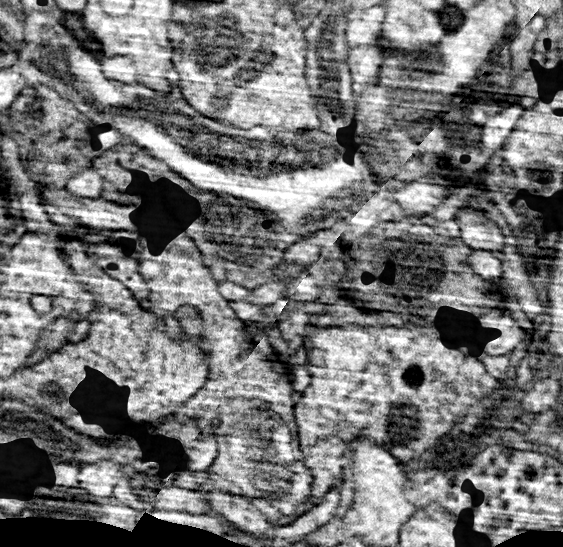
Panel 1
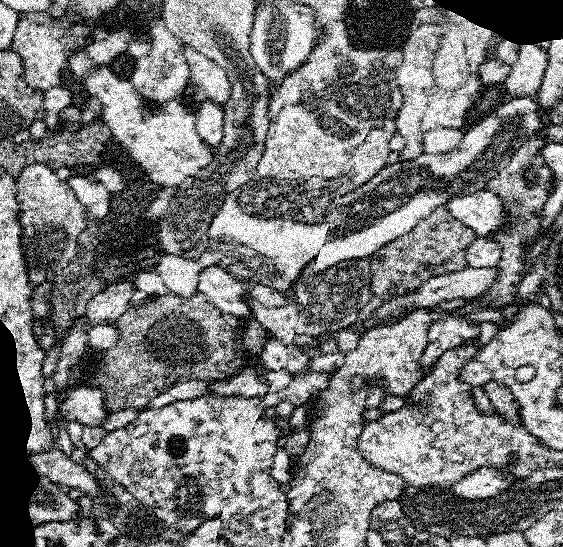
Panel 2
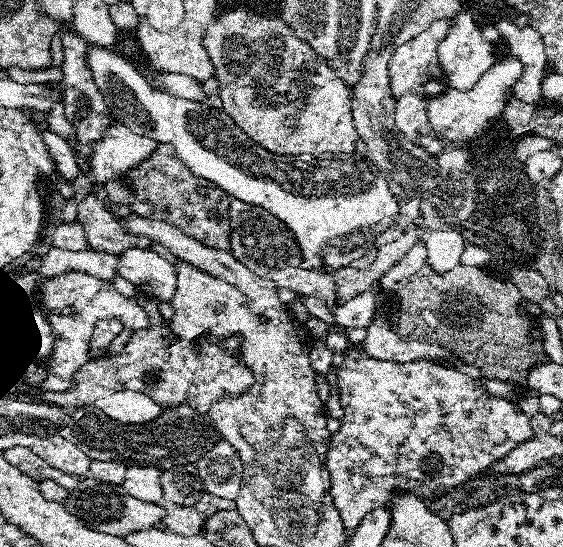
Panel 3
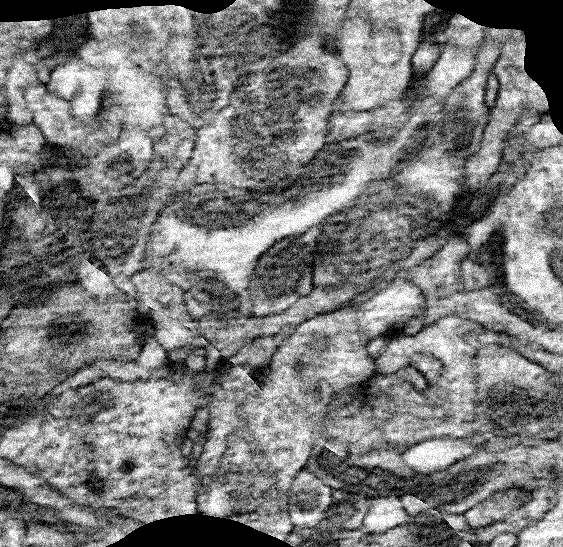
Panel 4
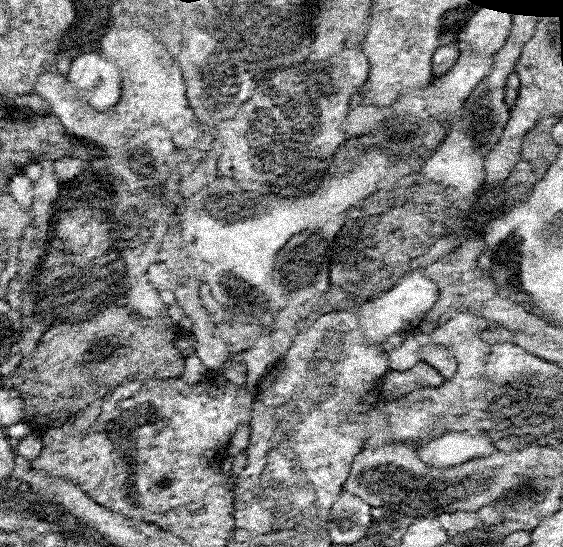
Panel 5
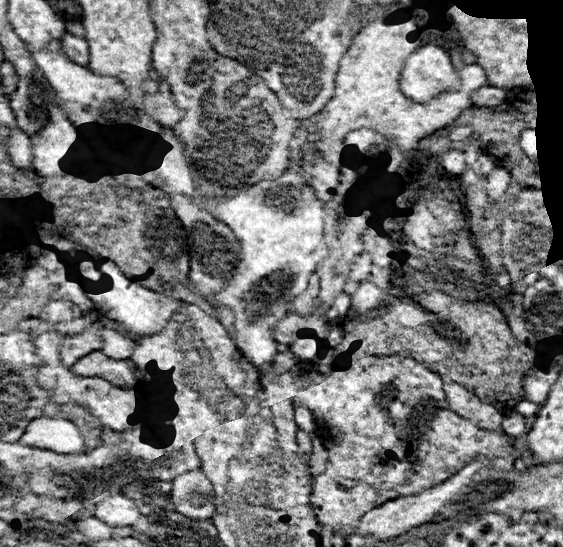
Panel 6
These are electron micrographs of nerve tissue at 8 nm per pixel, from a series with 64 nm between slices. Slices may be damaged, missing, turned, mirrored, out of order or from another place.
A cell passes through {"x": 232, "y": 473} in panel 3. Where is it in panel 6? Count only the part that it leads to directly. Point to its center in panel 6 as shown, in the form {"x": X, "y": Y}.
{"x": 193, "y": 495}

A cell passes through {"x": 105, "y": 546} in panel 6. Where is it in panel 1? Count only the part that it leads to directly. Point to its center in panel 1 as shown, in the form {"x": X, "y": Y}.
{"x": 170, "y": 499}

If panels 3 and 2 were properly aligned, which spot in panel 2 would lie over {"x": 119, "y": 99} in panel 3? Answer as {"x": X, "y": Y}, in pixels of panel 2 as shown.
{"x": 492, "y": 158}

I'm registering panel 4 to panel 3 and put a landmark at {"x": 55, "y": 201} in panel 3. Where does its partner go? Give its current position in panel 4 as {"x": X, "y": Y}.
{"x": 488, "y": 242}

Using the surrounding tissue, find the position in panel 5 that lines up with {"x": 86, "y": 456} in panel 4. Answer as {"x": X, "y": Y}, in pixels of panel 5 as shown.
{"x": 126, "y": 470}

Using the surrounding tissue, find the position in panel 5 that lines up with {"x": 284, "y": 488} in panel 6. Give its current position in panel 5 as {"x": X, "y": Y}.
{"x": 258, "y": 512}

